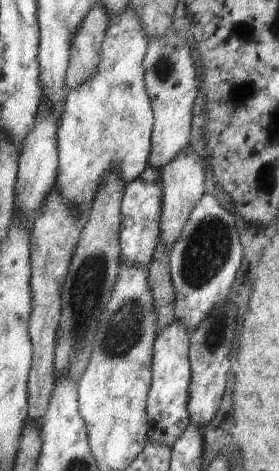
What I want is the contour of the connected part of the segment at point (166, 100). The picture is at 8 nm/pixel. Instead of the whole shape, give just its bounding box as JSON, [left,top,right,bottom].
[144,30,198,171]

